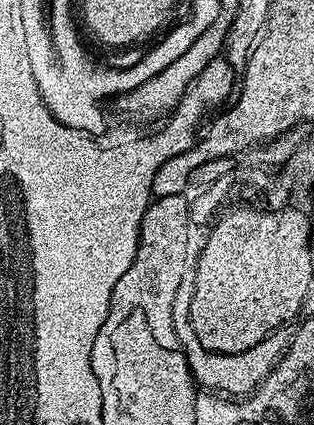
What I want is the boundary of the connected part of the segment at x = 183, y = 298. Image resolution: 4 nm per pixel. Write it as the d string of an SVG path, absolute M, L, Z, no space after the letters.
M189 274L185 279L189 279L189 281L182 280L182 285L179 285L179 292L173 298L172 306L172 310L177 315L185 315L185 317L173 319L173 327L177 334L178 342L182 345L183 353L186 356L187 365L191 369L193 378L202 388L211 391L224 393L231 397L248 396L268 377L272 370L275 369L277 362L287 353L288 347L295 338L296 328L290 325L275 329L261 343L257 343L256 346L245 352L211 352L208 348L202 347L201 343L198 342L196 332L193 331L191 303L193 290L196 286L195 274Z

